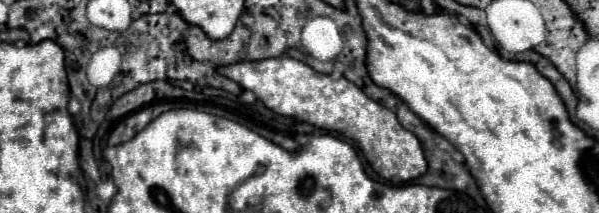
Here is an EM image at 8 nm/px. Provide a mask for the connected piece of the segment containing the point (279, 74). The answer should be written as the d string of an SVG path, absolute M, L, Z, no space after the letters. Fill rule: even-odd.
M283 56L231 64L231 68L223 68L223 74L241 84L245 90L251 90L269 110L351 138L365 154L371 168L391 184L407 184L423 176L429 168L415 134L405 130L389 108L365 96L347 78L333 80L327 74L317 74L311 66L299 60Z

